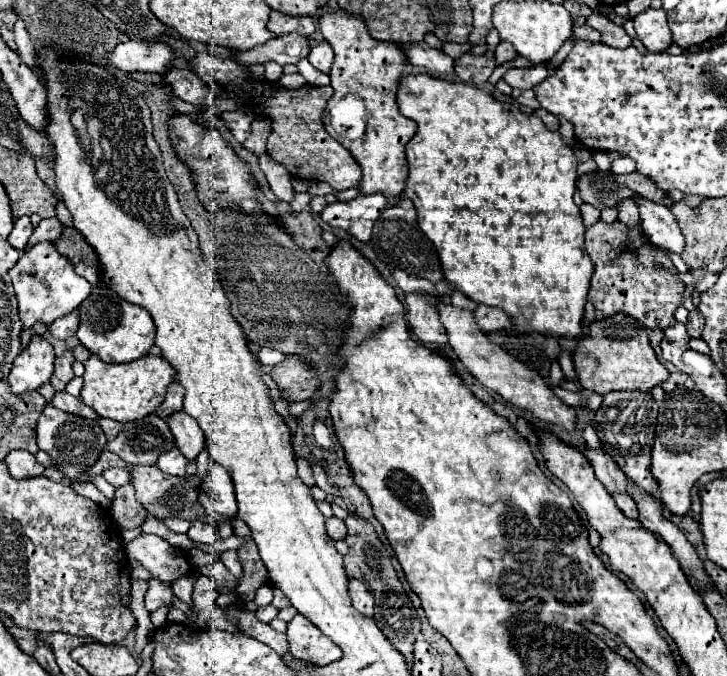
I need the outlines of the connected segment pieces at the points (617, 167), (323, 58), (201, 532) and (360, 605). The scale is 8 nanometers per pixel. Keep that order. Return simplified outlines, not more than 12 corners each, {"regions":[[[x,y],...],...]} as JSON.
{"regions":[[[629,157],[613,161],[615,174],[629,174],[636,170]],[[327,40],[315,44],[309,62],[329,72],[333,64],[333,48]],[[193,520],[187,536],[195,542],[217,544],[219,536],[209,522]],[[349,580],[349,596],[363,616],[373,616],[373,594]]]}

